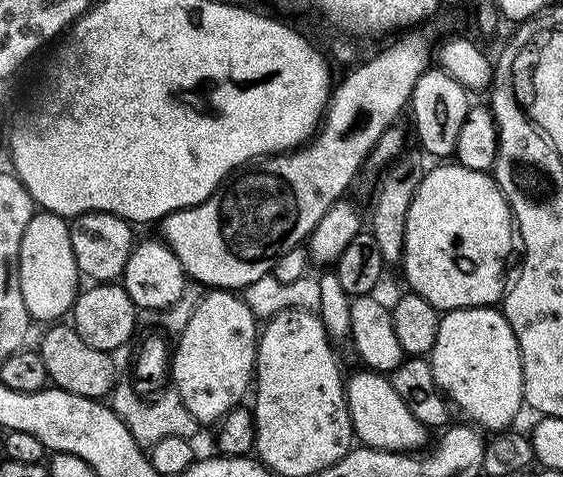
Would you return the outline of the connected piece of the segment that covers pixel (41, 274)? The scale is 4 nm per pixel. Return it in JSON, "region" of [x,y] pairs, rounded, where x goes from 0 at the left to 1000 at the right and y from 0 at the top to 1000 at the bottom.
{"region":[[[80,442],[62,444],[43,476],[43,501],[36,501],[32,537],[36,618],[43,618],[43,656],[55,675],[103,677],[126,654],[131,629],[142,612],[142,574],[135,560],[135,535],[128,535],[124,463]]]}

